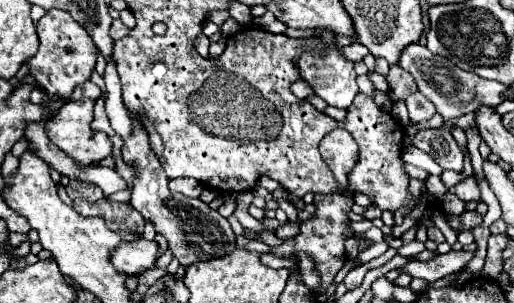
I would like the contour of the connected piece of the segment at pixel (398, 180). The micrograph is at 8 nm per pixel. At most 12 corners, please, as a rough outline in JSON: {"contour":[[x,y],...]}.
{"contour":[[359,92],[342,128],[360,146],[348,192],[406,214],[404,130]]}

